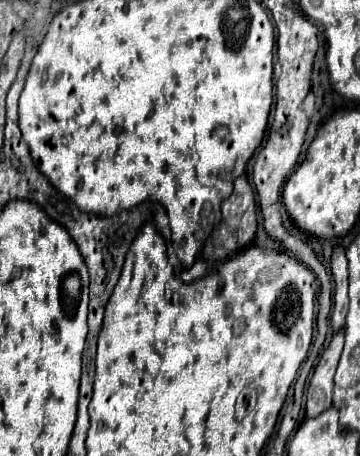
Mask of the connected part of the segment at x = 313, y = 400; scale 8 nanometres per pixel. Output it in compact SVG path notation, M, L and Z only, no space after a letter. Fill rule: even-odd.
M338 332L318 360L318 366L306 390L306 418L314 418L332 406L332 386L334 386L336 366L342 354L342 344L344 344L344 332Z

